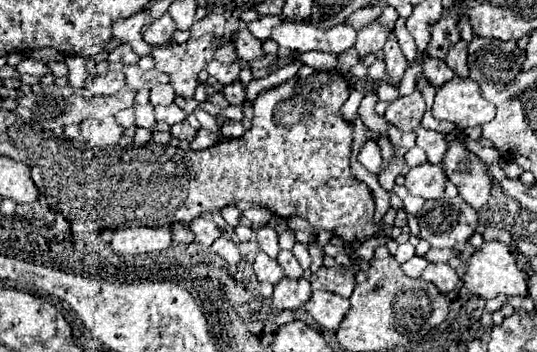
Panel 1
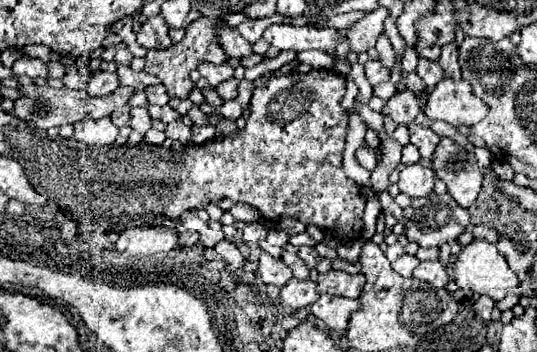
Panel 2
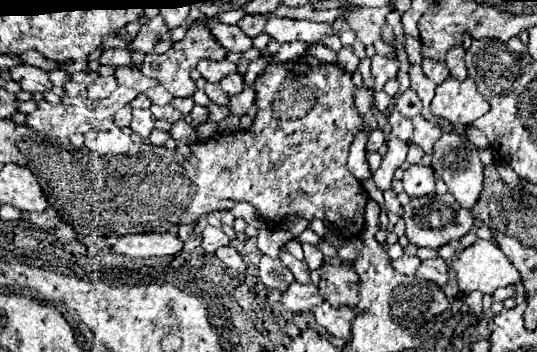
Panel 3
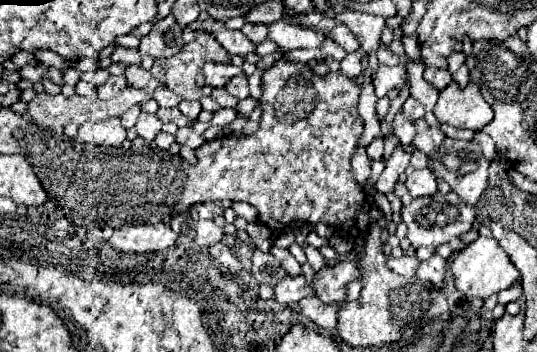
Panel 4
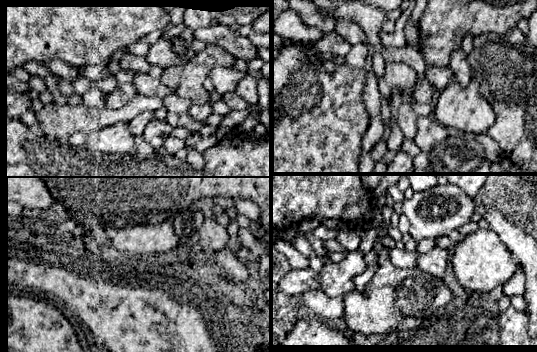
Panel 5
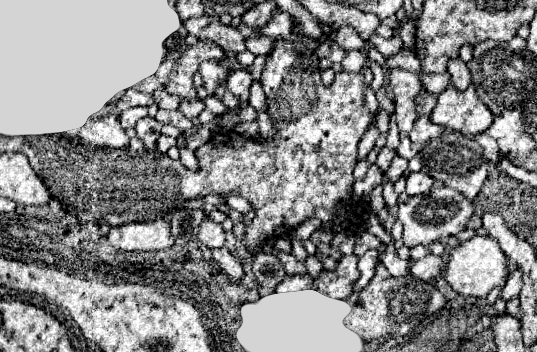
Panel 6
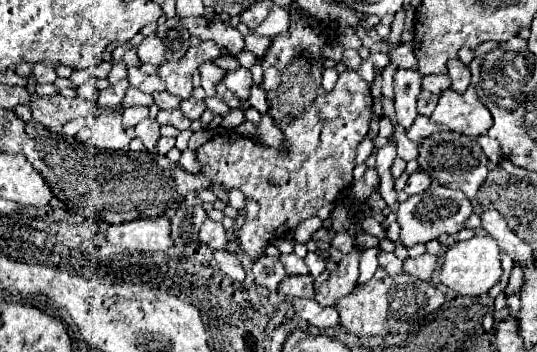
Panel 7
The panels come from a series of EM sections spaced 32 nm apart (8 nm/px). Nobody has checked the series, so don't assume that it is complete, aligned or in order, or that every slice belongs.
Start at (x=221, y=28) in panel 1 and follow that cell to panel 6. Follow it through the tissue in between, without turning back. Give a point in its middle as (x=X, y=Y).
(x=177, y=75)

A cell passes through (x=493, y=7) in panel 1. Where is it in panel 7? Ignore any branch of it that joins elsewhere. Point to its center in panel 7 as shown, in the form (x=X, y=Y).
(x=476, y=7)

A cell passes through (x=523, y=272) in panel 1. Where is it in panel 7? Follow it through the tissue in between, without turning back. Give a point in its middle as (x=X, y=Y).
(x=472, y=268)

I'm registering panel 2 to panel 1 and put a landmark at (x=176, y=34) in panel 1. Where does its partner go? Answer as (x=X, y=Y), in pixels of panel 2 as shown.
(x=169, y=35)

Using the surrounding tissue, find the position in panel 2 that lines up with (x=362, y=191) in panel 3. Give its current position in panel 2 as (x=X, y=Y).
(x=359, y=195)

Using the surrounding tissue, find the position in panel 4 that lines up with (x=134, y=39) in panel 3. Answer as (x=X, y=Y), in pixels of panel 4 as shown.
(x=144, y=38)

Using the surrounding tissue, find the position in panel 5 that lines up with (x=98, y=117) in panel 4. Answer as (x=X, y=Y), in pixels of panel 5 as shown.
(x=106, y=125)

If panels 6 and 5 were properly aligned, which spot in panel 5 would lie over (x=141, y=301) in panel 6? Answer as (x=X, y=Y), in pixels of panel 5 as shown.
(x=147, y=306)

